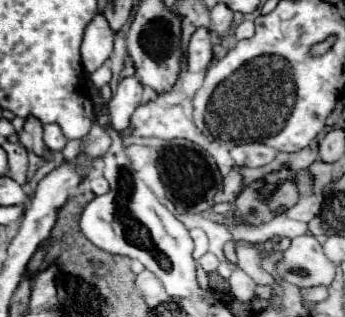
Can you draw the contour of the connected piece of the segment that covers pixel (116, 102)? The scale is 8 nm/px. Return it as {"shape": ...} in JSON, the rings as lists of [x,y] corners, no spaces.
{"shape":[[[136,75],[124,77],[118,83],[116,93],[112,95],[112,99],[108,101],[108,111],[110,111],[110,119],[112,119],[112,127],[118,131],[124,131],[128,127],[130,115],[134,113],[134,109],[148,99],[148,95],[152,95],[148,89],[144,89],[138,81]]]}

